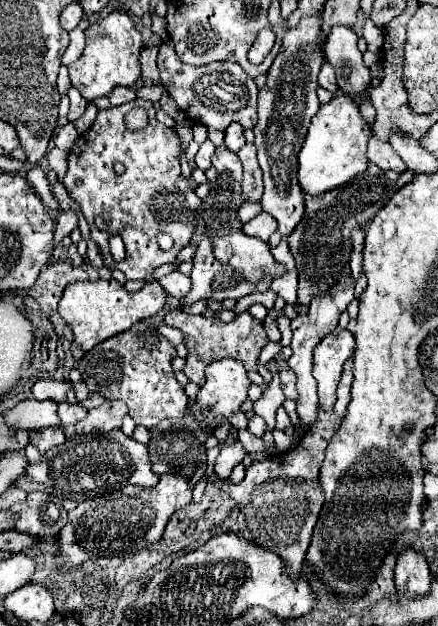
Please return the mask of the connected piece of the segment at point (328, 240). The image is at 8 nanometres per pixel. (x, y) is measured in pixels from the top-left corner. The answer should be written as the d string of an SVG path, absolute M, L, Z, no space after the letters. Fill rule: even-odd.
M371 164L365 170L365 174L351 178L345 186L333 188L319 196L305 194L305 214L301 222L295 226L295 230L287 236L299 274L299 288L297 288L299 304L307 306L313 294L325 294L325 290L329 290L329 286L333 284L333 266L345 266L349 262L353 248L351 246L353 228L367 226L373 220L373 216L393 198L393 194L401 190L411 178L413 172L407 170L395 182L391 182L379 166Z

